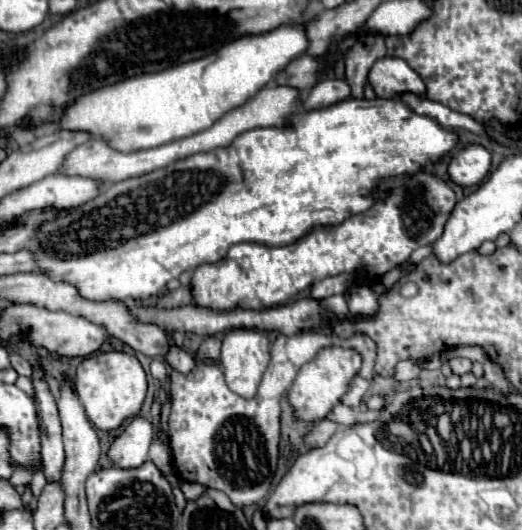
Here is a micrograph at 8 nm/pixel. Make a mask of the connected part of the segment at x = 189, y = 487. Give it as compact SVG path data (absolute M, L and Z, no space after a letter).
M183 482L183 494L187 500L193 500L193 498L199 498L203 492L205 492L205 486L197 484L197 482Z

